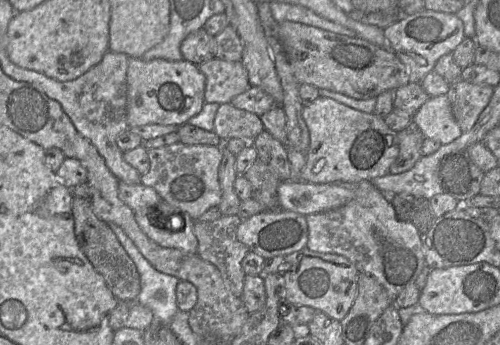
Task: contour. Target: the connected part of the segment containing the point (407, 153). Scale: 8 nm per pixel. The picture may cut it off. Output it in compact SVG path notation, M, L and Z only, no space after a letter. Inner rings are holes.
M414 122L397 132L399 154L389 173L400 174L410 170L422 157L421 147L424 140L425 136Z

